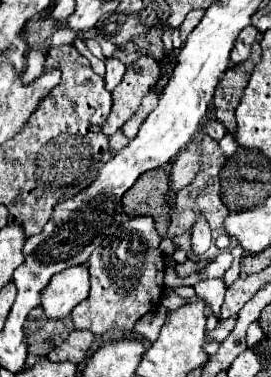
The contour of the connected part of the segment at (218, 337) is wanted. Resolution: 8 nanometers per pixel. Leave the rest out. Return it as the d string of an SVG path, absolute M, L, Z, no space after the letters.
M225 319L225 321L219 321L217 327L215 327L213 331L207 331L207 333L205 333L205 341L217 341L217 343L221 343L221 341L233 331L235 321L237 321L237 319Z

